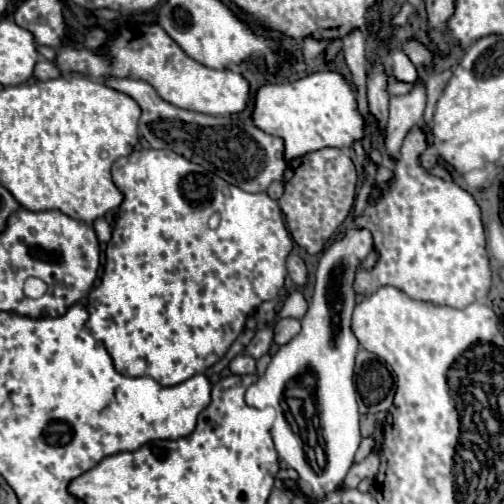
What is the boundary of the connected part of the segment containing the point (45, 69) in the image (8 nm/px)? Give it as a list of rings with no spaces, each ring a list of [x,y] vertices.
[[[40,60],[36,66],[34,66],[34,78],[44,82],[44,80],[52,80],[52,78],[58,78],[60,76],[60,70],[56,68],[54,62],[48,62],[48,60]]]

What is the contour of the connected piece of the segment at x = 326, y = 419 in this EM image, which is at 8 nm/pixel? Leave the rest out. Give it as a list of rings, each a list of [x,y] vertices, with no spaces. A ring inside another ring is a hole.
[[[352,226],[346,228],[340,240],[334,240],[322,252],[316,270],[314,294],[308,312],[302,318],[300,334],[288,344],[280,346],[280,350],[272,356],[264,376],[260,376],[258,382],[246,390],[248,406],[258,410],[276,410],[276,420],[270,428],[274,448],[278,456],[284,458],[286,464],[294,468],[320,498],[344,482],[344,476],[350,470],[362,440],[358,430],[360,412],[354,386],[354,356],[358,352],[358,342],[350,330],[350,318],[356,304],[354,276],[372,250],[374,244],[370,230]],[[304,372],[310,372],[316,380],[314,400],[302,398],[300,412],[294,412],[288,408],[284,392],[286,386]]]

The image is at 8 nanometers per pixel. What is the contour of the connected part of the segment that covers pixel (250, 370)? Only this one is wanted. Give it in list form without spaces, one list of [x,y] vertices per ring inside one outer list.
[[[238,354],[234,360],[230,360],[230,370],[232,374],[244,376],[244,374],[254,374],[256,370],[256,360],[246,354]]]

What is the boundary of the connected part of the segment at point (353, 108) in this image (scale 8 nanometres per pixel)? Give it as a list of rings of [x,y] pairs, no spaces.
[[[314,72],[286,84],[264,84],[256,92],[252,122],[260,130],[284,138],[286,160],[326,146],[352,146],[364,134],[364,118],[358,112],[352,84],[336,72]]]

